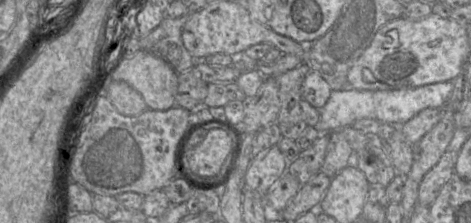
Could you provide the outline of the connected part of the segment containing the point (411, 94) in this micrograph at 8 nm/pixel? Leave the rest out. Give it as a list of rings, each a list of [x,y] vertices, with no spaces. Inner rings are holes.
[[[446,81],[394,90],[359,90],[351,87],[338,91],[332,90],[328,101],[320,109],[320,118],[314,128],[320,134],[331,133],[351,126],[359,119],[375,119],[380,123],[403,125],[426,108],[443,107],[452,89],[452,81]]]

